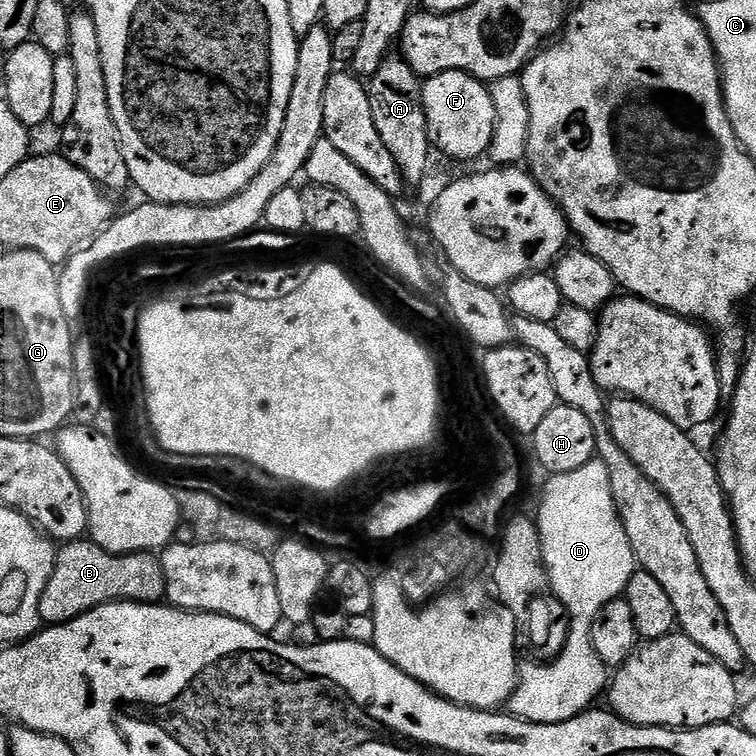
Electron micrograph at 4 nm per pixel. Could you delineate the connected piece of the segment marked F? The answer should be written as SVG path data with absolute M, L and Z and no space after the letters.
M450 70L427 77L422 84L428 138L433 149L452 160L476 160L492 145L496 115L489 85L470 74Z

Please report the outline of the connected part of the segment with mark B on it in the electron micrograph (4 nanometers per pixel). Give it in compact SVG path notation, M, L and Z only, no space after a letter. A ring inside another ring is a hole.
M81 538L65 543L57 551L56 565L50 574L50 582L40 599L40 618L45 625L65 624L91 608L109 604L115 600L133 600L139 604L158 604L165 599L166 578L162 574L159 559L151 552L133 552L130 556L116 556L102 550L91 539Z

